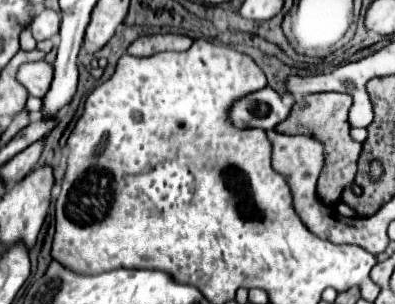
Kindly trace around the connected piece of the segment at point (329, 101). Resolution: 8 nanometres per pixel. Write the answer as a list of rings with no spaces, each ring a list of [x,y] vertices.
[[[317,93],[317,95],[307,95],[301,101],[295,103],[291,109],[289,119],[285,119],[281,125],[275,129],[285,135],[317,135],[317,139],[323,141],[325,145],[325,167],[321,171],[319,183],[317,183],[317,195],[327,203],[327,205],[337,205],[341,199],[343,189],[349,189],[353,185],[353,177],[357,175],[357,159],[361,155],[361,143],[353,141],[349,135],[349,109],[353,105],[353,99],[347,93]]]

